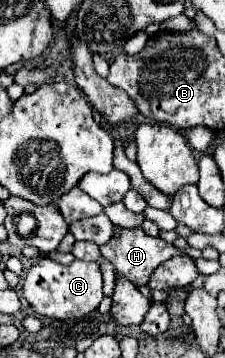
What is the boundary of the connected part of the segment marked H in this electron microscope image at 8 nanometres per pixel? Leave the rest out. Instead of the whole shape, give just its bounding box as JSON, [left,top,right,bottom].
[101,228,183,288]

